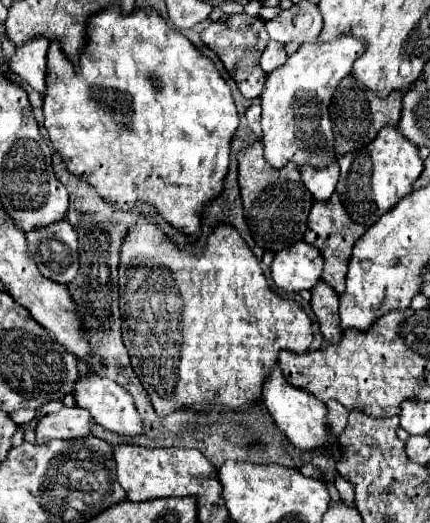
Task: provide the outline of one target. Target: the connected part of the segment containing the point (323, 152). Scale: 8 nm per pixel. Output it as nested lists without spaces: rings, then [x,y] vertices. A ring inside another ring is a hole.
[[[342,33],[338,39],[328,41],[328,43],[320,43],[320,41],[312,41],[312,43],[304,43],[300,45],[300,49],[296,53],[292,53],[286,63],[278,69],[274,69],[264,85],[262,91],[262,143],[264,143],[264,157],[266,161],[280,169],[284,167],[288,161],[296,163],[298,167],[304,163],[310,163],[312,167],[326,167],[328,161],[334,155],[334,135],[332,135],[332,125],[330,125],[330,117],[328,117],[328,105],[332,99],[332,93],[336,89],[336,85],[352,71],[352,65],[358,57],[362,57],[362,53],[366,51],[366,41],[356,39],[352,33]]]

